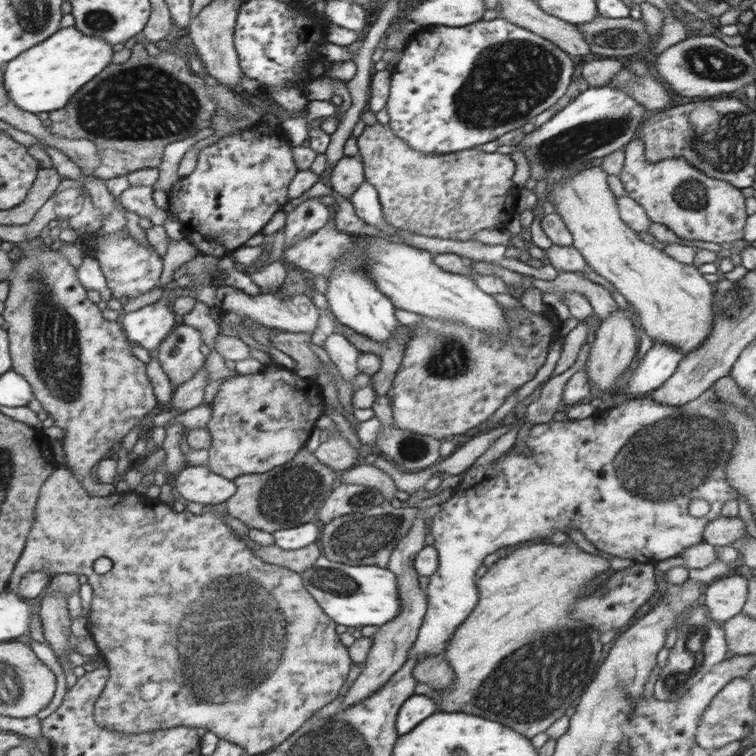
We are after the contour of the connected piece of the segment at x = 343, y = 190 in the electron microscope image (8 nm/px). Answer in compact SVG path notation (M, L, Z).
M342 156L337 161L330 178L332 190L341 198L348 200L362 182L361 164L353 156Z

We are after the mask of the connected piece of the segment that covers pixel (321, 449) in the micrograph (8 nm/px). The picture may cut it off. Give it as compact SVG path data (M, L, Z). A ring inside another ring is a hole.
M323 416L317 421L316 426L331 431L328 440L321 443L314 451L321 462L337 470L337 472L353 468L357 464L357 451L349 445L347 439L341 437L341 434L337 431L337 422Z

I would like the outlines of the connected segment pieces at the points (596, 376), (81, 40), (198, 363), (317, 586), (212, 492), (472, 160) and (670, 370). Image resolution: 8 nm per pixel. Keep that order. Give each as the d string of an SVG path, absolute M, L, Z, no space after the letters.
M620 310L613 312L611 316L600 320L598 327L594 330L593 346L588 351L585 364L585 372L587 372L587 380L591 386L595 386L601 392L609 393L609 388L615 384L615 380L619 378L621 372L627 370L627 366L633 362L635 358L635 332L631 328L631 322L625 318L625 314Z
M75 25L62 28L4 66L4 84L11 101L18 108L35 115L53 113L65 109L77 92L104 73L112 64L113 52L113 45L105 38L89 36Z
M186 324L177 325L158 350L158 359L173 386L189 382L205 364L201 332Z
M322 555L313 567L302 573L305 587L337 625L387 625L401 611L396 578L387 568L379 566L347 566L328 560Z
M206 464L186 466L171 484L183 501L210 505L227 502L238 489L233 479L217 474Z
M375 122L367 126L356 139L361 162L364 162L365 181L375 187L384 220L389 226L412 231L414 234L453 241L468 241L485 228L505 223L515 212L515 188L511 182L513 160L497 152L461 150L457 153L434 154L412 150L392 134L387 124Z
M655 343L641 358L637 368L633 370L625 396L634 397L636 394L646 394L659 388L663 381L668 380L674 372L683 355L672 347Z

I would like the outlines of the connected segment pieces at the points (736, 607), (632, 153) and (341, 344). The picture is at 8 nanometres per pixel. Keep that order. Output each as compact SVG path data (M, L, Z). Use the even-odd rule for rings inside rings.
M734 575L713 582L703 594L703 608L711 621L723 624L736 617L747 600L747 580Z
M634 139L625 146L619 180L625 195L637 202L650 222L663 224L681 240L732 243L744 236L745 198L737 187L703 174L683 158L648 162L643 144Z
M337 332L327 336L324 343L323 348L329 358L334 364L337 364L337 372L341 374L341 378L355 391L356 388L353 387L353 384L355 384L355 378L359 374L355 360L357 360L361 353L343 335Z

